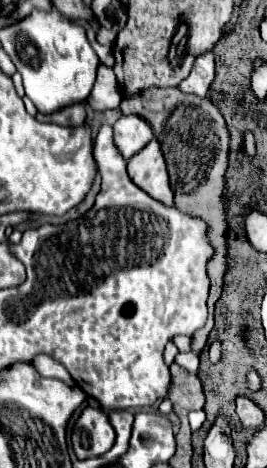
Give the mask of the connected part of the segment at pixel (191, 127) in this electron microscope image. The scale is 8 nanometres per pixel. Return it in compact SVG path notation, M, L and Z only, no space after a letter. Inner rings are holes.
M146 89L138 97L122 99L122 115L142 117L160 139L166 169L170 175L170 187L174 191L174 207L186 215L202 221L226 223L224 217L224 173L228 167L230 135L218 107L208 99L196 95L184 95L178 89Z

